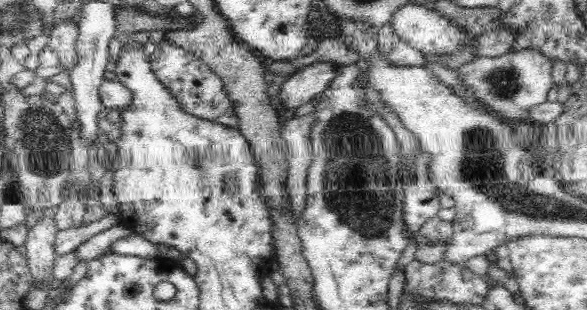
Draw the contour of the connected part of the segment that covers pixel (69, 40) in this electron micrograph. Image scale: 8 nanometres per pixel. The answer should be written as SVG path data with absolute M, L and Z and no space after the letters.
M75 18L70 21L58 23L48 37L47 46L56 54L58 64L62 71L72 69L77 61L76 39L78 37L78 25Z

